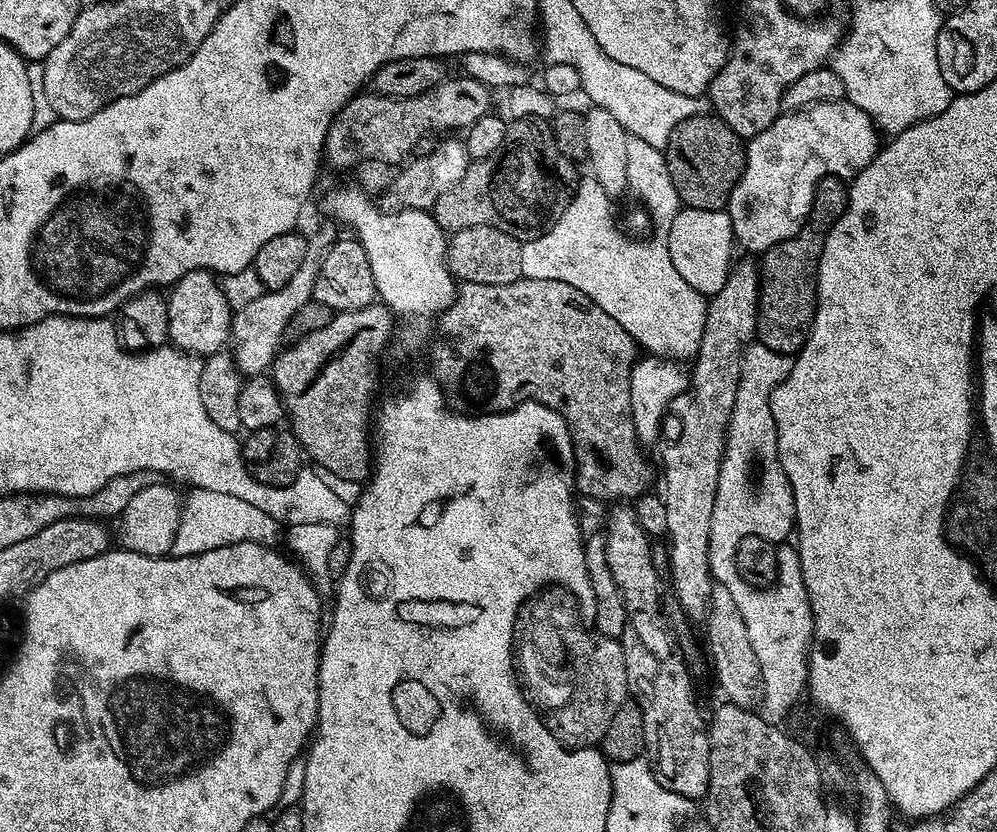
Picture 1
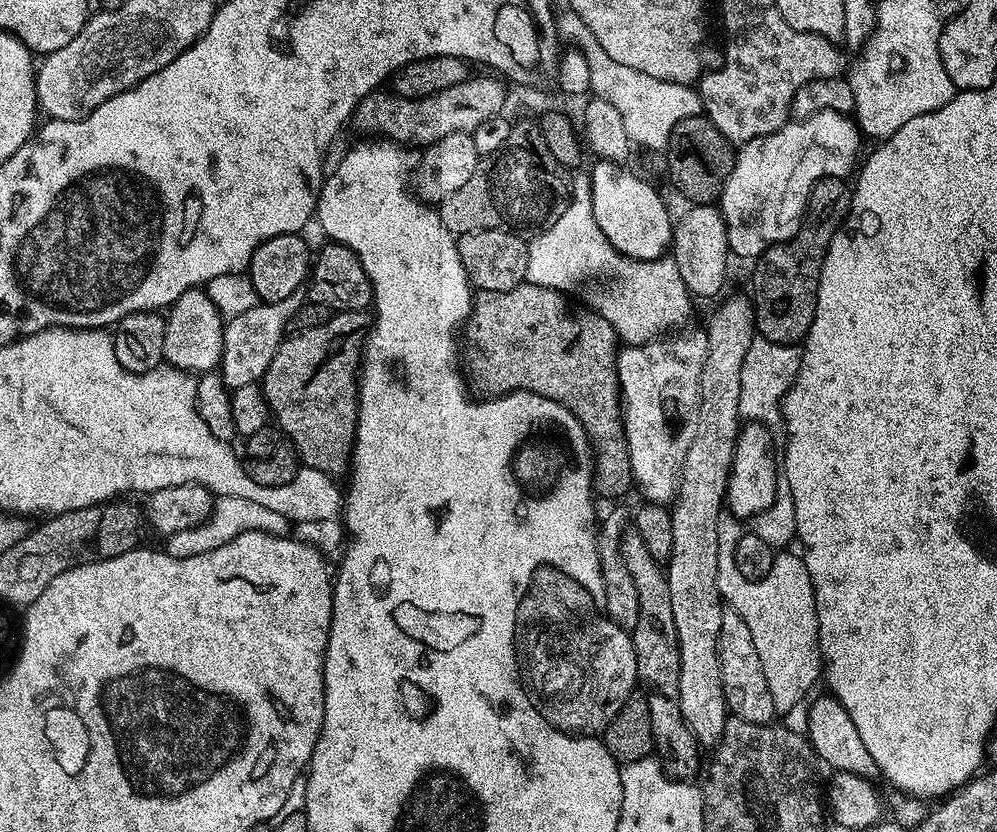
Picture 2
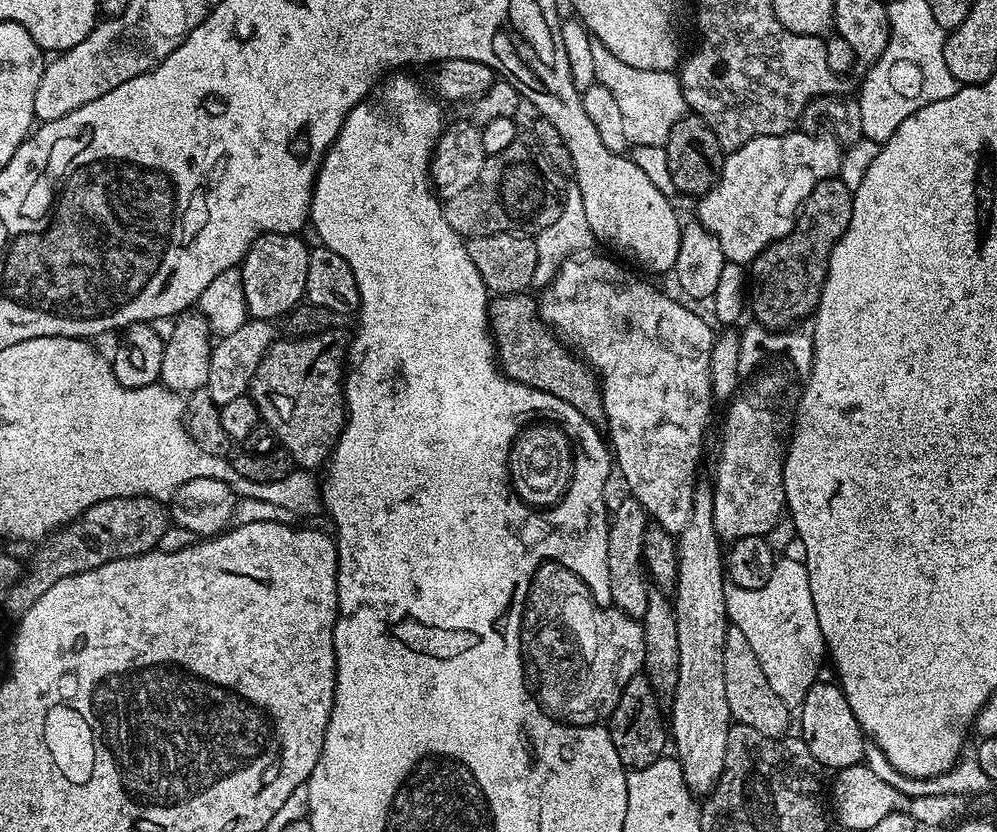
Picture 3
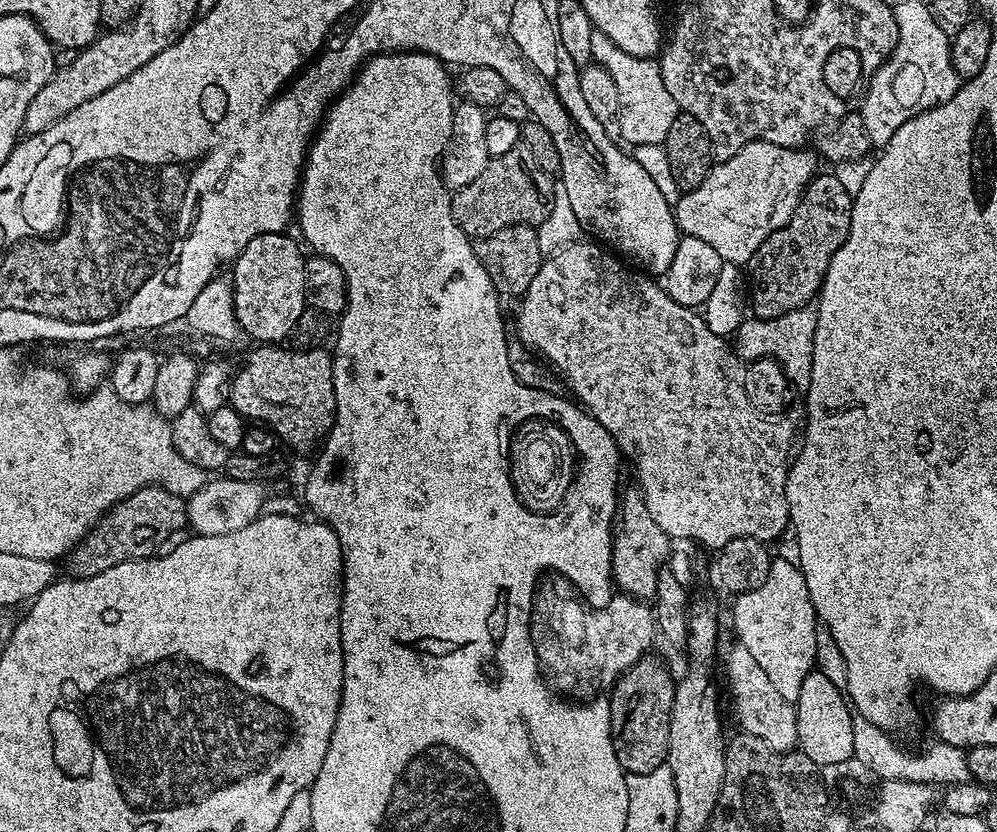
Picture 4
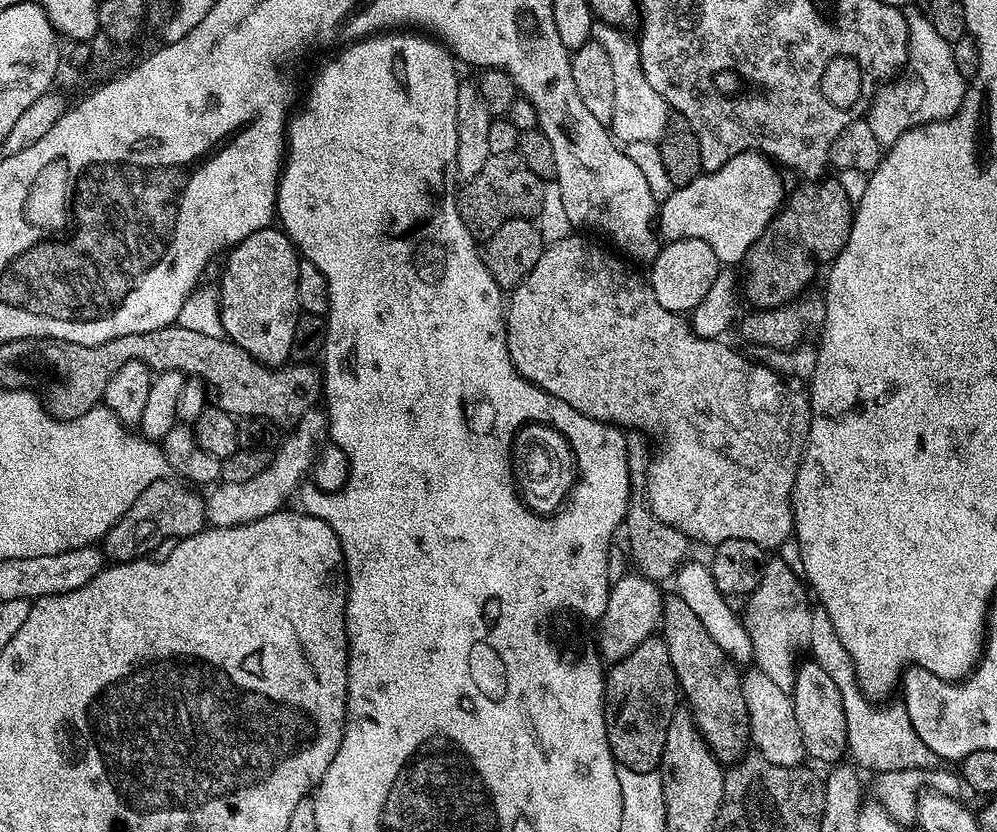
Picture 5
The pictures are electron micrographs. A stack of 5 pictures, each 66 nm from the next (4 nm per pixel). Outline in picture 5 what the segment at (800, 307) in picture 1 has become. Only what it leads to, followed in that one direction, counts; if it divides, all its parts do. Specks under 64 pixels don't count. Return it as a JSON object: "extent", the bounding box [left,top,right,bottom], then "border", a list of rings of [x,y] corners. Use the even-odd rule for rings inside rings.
{"extent":[742,178,853,309],"border":[[[824,178],[804,182],[793,196],[791,193],[758,242],[744,255],[742,296],[747,303],[748,300],[752,303],[753,309],[780,308],[792,303],[811,285],[808,283],[815,278],[816,271],[831,265],[846,246],[852,229],[853,197],[848,197],[847,190],[838,181],[820,179]]]}

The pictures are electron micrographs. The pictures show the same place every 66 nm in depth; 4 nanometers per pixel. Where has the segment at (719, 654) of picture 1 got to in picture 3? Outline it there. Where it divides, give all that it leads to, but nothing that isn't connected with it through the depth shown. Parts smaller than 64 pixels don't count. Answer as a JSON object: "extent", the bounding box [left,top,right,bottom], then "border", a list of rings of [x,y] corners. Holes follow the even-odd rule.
{"extent":[724,627,789,737],"border":[[[729,627],[724,647],[724,665],[726,666],[726,702],[730,706],[733,721],[754,726],[758,734],[783,737],[789,731],[789,705],[784,704],[782,698],[778,698],[778,694],[774,694],[774,689],[766,679],[766,673],[762,671],[762,665],[758,663],[758,657],[754,655],[750,642],[746,642],[746,638],[742,635],[742,630]]]}

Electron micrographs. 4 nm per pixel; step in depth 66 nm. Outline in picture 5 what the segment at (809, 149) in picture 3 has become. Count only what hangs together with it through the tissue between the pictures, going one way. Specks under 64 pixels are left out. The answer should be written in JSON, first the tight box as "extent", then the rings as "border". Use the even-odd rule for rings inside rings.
{"extent":[658,150,786,266],"border":[[[755,150],[743,152],[727,160],[724,165],[713,172],[704,172],[696,176],[690,183],[673,187],[668,197],[663,197],[658,208],[658,232],[665,241],[680,239],[702,239],[709,243],[716,253],[721,265],[736,266],[743,261],[748,248],[758,242],[758,238],[770,226],[776,213],[786,203],[784,180],[779,176],[777,165],[763,152]]]}

